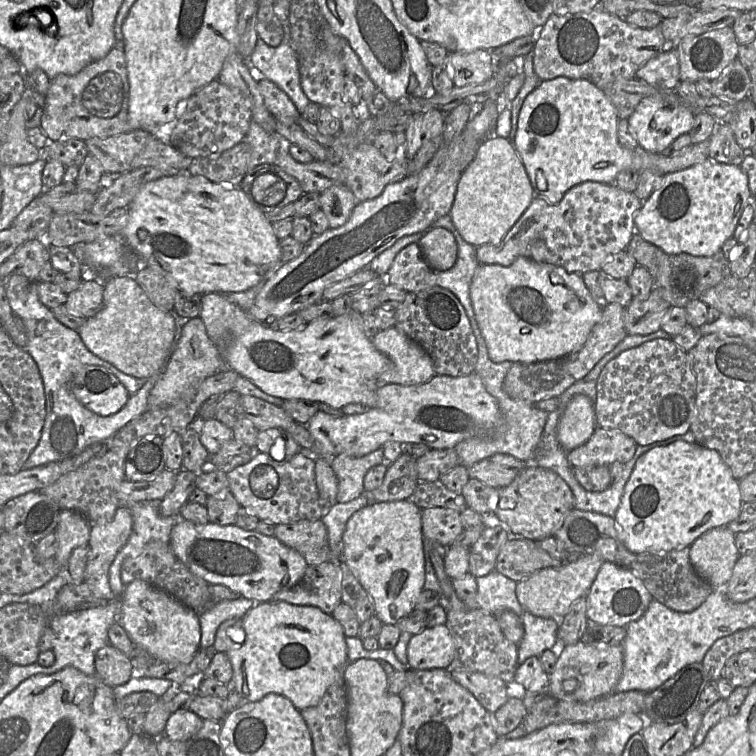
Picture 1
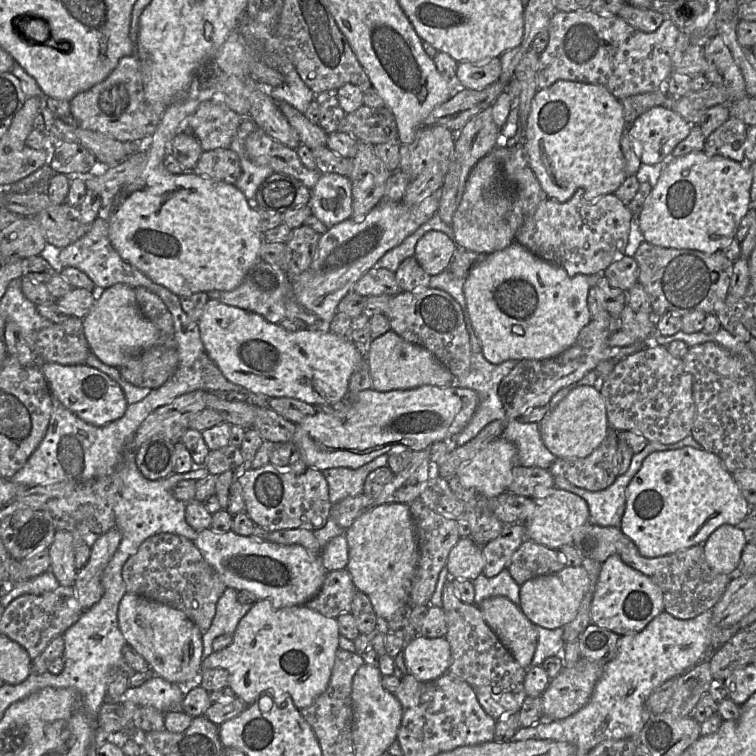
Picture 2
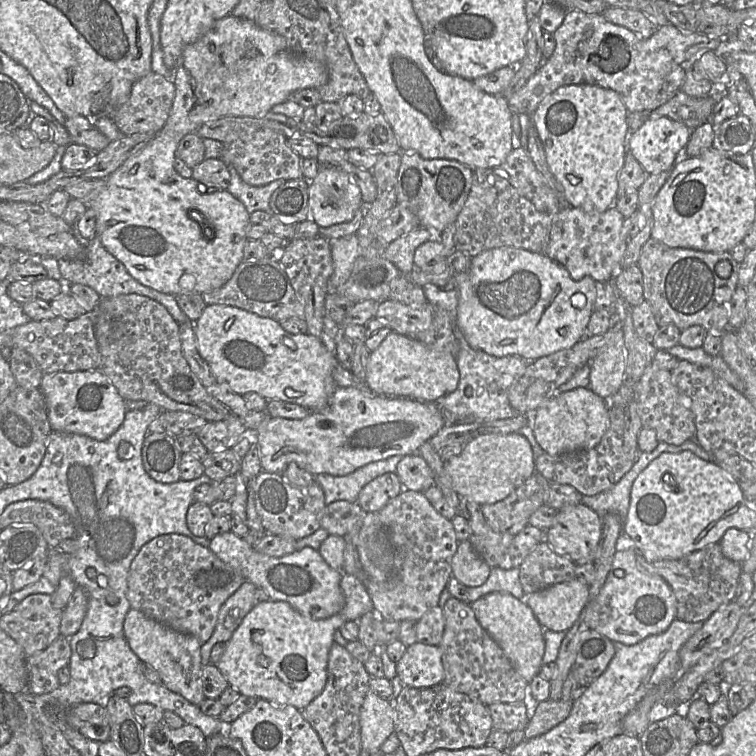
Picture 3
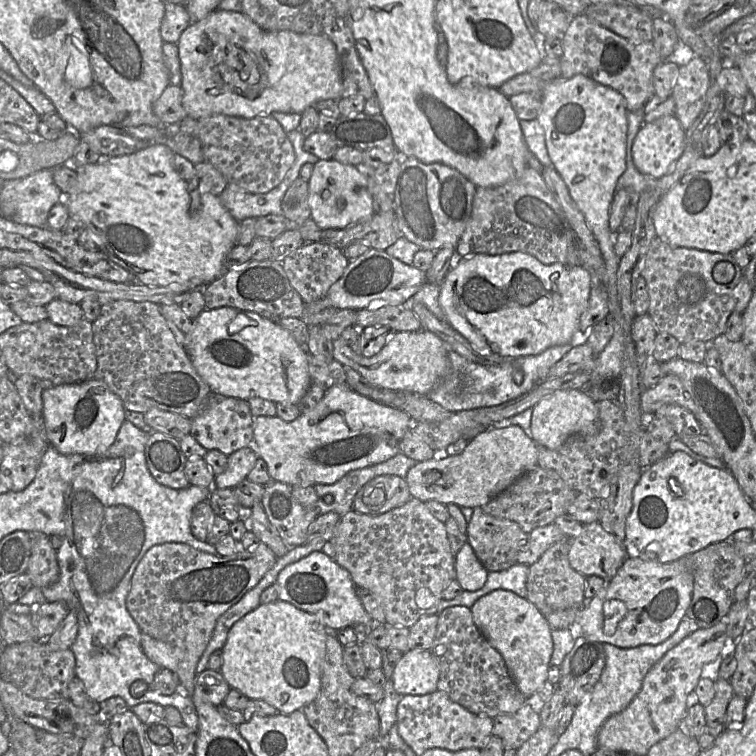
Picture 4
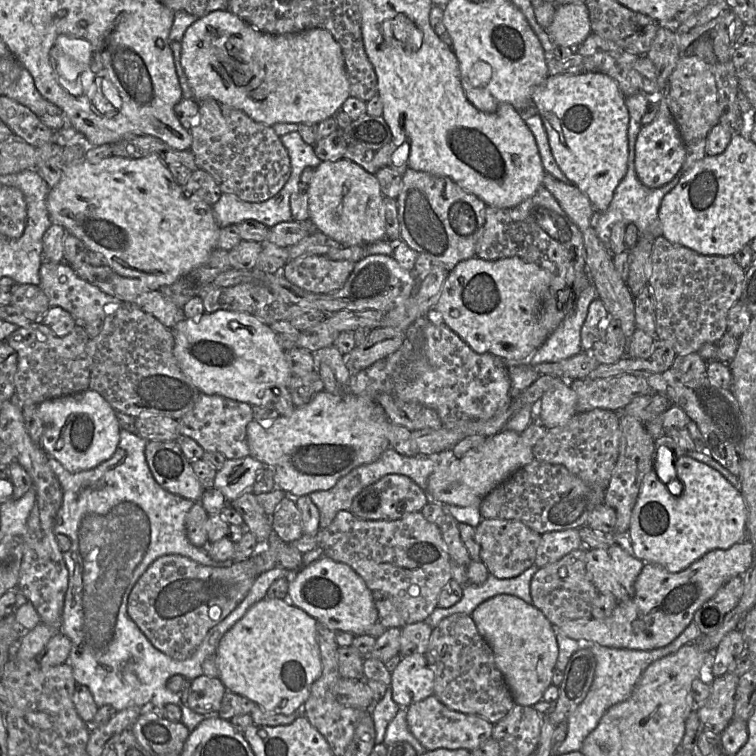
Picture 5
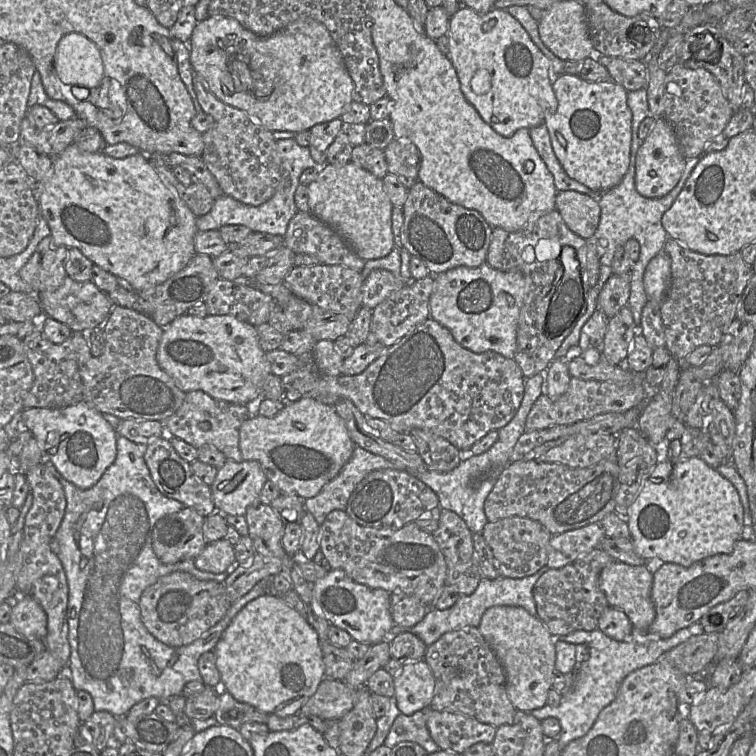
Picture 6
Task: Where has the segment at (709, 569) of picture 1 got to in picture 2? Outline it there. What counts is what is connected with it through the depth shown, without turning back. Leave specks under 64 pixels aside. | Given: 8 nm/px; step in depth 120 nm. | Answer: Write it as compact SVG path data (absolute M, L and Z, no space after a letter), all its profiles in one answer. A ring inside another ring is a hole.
M729 524L721 525L702 545L705 561L713 571L735 576L748 541L749 536L740 528Z

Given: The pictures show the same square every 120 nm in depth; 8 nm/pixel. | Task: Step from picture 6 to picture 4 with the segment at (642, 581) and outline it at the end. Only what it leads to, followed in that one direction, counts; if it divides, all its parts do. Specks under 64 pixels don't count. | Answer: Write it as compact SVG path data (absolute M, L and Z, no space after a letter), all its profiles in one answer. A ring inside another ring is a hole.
M600 522L583 524L580 535L569 539L570 565L585 577L599 576L609 582L628 558L628 554L619 540L607 532Z

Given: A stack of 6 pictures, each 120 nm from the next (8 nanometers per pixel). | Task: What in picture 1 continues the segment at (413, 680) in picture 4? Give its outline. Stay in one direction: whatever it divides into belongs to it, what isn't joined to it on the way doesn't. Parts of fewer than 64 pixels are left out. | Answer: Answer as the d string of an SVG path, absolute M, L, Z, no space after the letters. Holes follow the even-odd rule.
M446 624L426 627L414 634L407 648L408 669L448 669L453 661L455 645Z

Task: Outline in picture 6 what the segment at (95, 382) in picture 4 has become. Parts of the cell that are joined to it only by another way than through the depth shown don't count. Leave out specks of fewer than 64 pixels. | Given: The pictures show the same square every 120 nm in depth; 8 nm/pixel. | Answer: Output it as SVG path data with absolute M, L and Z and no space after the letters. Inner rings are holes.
M85 401L65 408L24 409L21 422L31 431L58 472L80 489L94 486L116 459L118 433L101 412Z

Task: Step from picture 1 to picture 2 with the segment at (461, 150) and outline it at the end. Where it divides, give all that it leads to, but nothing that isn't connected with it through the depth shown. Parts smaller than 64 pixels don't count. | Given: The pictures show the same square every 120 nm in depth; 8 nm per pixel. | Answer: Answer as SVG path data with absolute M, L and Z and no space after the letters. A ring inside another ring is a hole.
M436 191L417 205L382 200L361 222L345 220L320 236L317 252L309 266L293 282L297 302L316 314L326 324L337 313L339 302L351 291L354 284L389 250L398 246L422 224L437 214L440 191Z

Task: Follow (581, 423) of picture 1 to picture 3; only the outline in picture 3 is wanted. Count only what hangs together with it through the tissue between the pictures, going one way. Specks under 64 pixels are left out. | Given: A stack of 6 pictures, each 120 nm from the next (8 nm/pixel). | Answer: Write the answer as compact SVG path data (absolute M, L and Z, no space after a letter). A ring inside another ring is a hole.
M578 387L564 393L556 393L535 411L533 432L543 450L560 455L577 450L594 448L609 427L609 414L605 399L589 387Z

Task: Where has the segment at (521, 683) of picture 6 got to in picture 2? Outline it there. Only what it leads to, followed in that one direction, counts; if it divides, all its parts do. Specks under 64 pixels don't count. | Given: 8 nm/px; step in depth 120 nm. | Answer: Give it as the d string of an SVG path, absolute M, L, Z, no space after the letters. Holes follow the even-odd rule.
M504 596L485 599L477 606L486 623L516 661L523 668L529 668L538 638L534 624L521 608Z

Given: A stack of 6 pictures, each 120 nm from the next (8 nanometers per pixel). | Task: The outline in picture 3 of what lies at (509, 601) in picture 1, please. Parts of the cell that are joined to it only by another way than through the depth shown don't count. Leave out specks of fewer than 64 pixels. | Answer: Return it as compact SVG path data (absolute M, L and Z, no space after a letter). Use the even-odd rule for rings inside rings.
M491 568L487 581L477 587L468 587L467 603L472 604L479 598L492 592L509 593L523 601L525 595L519 578L519 568Z

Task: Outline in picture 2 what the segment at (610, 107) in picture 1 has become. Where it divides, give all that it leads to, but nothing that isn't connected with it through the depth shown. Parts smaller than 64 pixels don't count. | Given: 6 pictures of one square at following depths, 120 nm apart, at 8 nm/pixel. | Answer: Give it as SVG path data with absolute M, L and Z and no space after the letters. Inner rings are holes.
M558 80L548 88L538 90L531 106L531 112L527 120L527 127L524 139L524 146L526 148L529 163L538 178L543 190L549 199L558 202L566 202L572 198L575 192L582 188L585 190L586 199L599 198L602 195L614 194L620 187L624 180L628 177L625 170L625 158L621 151L621 137L625 130L625 122L623 115L623 107L621 101L615 98L605 87L582 82L574 82L568 80Z

